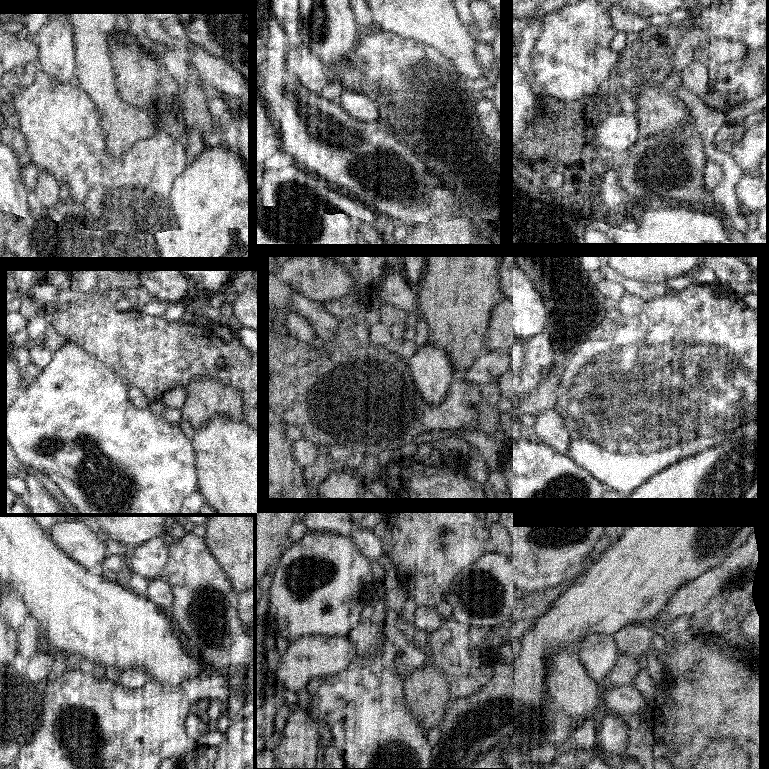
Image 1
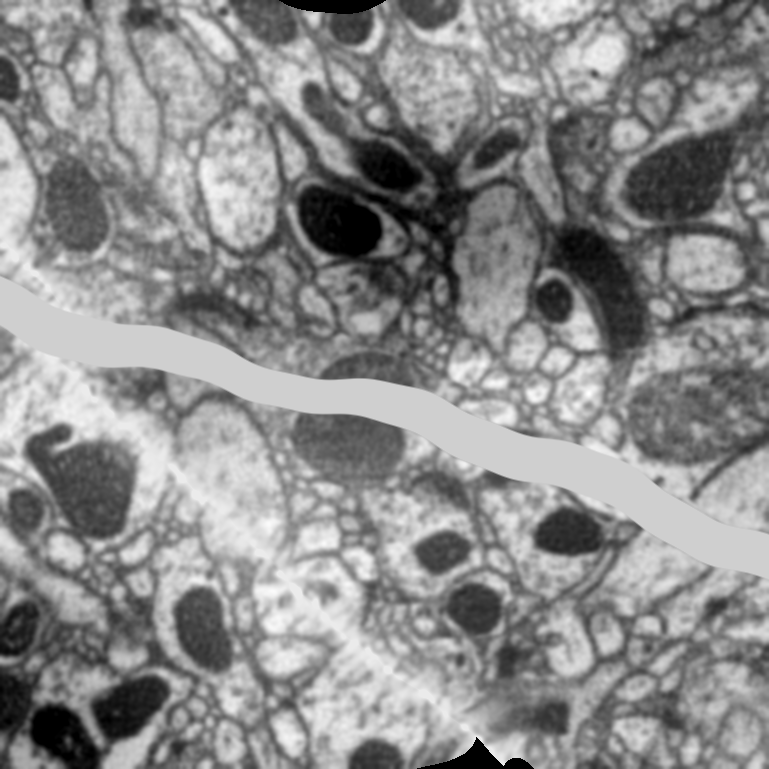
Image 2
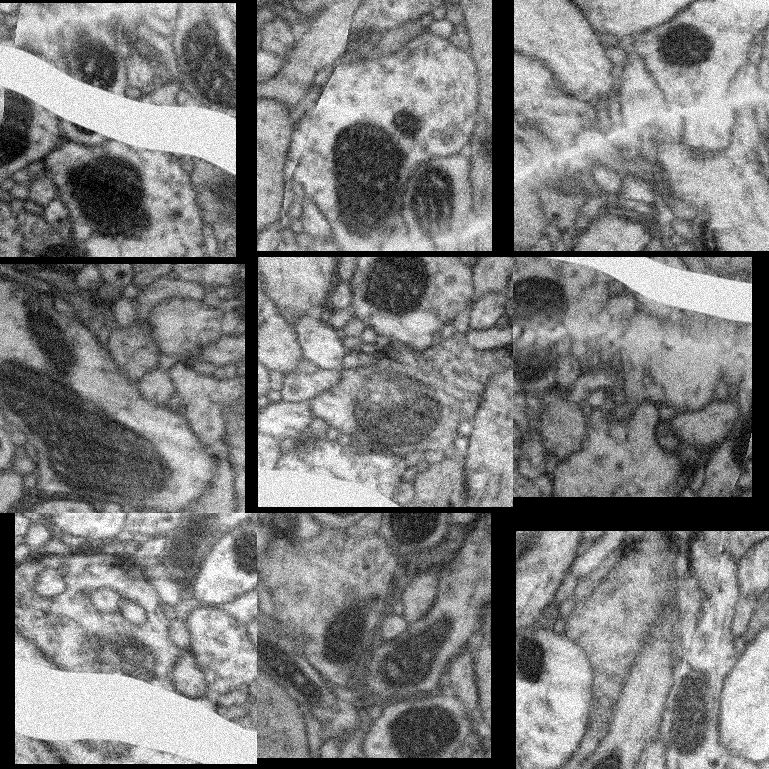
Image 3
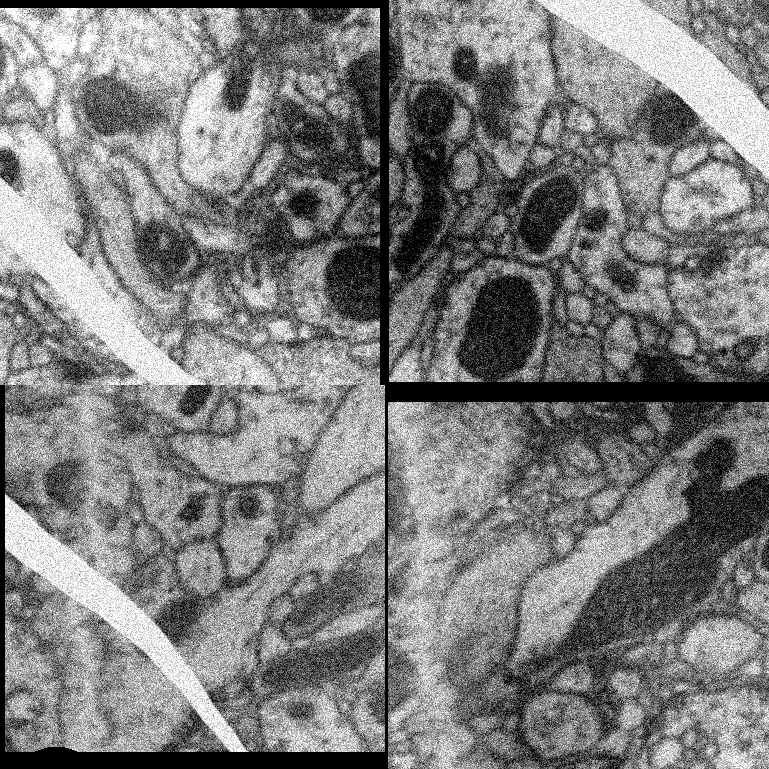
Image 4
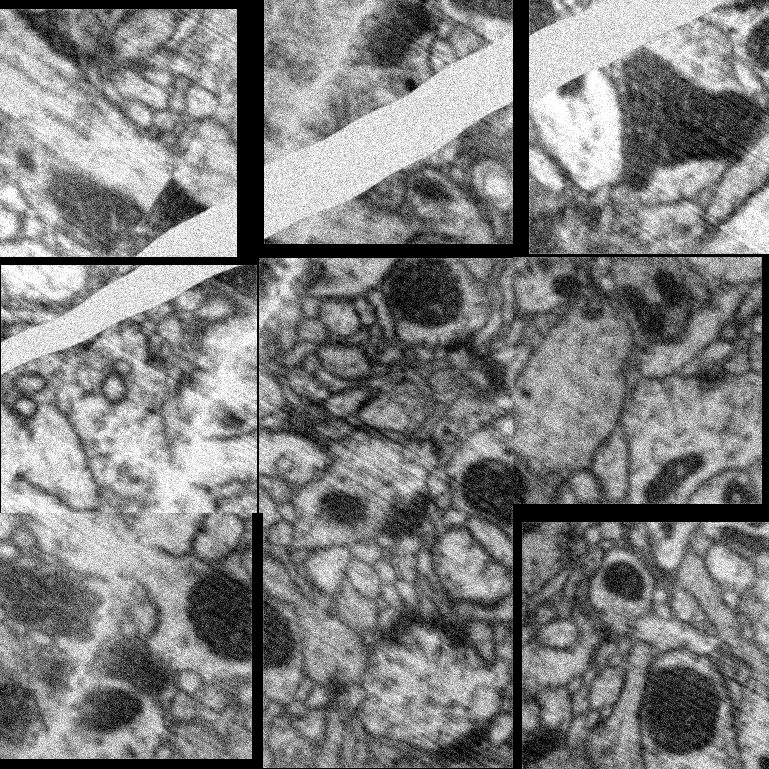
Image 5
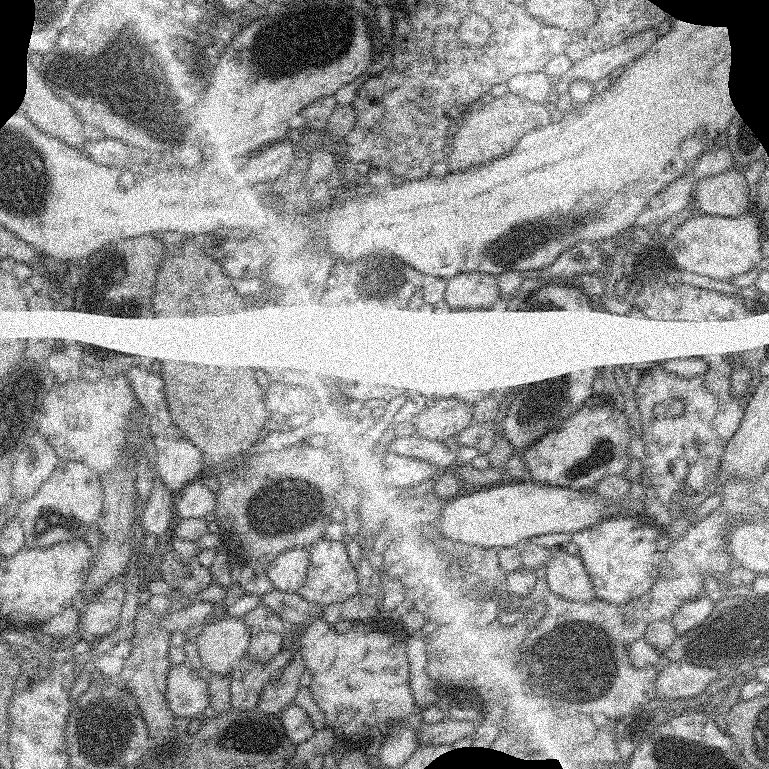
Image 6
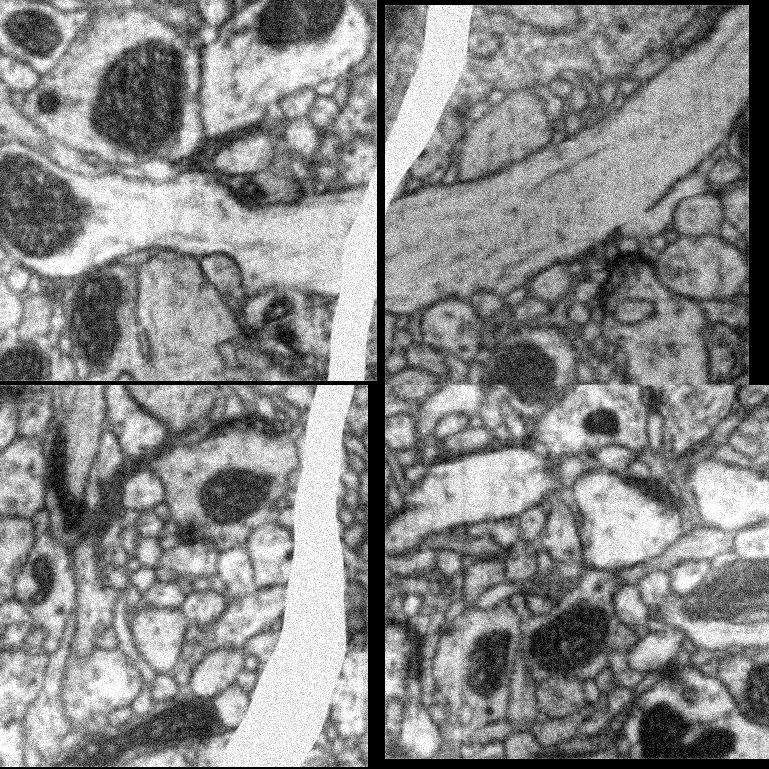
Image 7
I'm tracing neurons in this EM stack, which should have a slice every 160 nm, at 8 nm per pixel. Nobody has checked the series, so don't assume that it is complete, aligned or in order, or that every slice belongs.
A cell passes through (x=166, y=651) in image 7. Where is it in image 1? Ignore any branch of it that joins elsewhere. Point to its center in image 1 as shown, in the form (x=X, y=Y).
(x=307, y=658)

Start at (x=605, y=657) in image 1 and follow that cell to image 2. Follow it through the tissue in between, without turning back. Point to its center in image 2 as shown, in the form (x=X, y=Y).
(x=606, y=633)

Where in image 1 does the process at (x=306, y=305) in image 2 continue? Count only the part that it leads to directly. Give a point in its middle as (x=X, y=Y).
(x=324, y=326)

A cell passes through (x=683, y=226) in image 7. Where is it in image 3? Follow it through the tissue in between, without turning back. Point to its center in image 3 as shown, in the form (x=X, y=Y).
(x=1, y=491)

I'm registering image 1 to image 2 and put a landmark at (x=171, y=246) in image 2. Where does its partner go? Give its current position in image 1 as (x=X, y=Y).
(x=167, y=279)

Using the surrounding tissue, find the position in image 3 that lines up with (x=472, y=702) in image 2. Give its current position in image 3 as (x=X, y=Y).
(x=519, y=467)

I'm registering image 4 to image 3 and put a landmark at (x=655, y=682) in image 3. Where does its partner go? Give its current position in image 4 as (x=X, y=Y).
(x=115, y=126)

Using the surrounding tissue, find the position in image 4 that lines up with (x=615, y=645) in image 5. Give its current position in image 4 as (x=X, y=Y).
(x=564, y=256)

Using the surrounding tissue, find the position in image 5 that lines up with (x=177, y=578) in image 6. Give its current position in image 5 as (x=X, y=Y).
(x=624, y=576)

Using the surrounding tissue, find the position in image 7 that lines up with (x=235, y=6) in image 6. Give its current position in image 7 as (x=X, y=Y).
(x=215, y=0)

